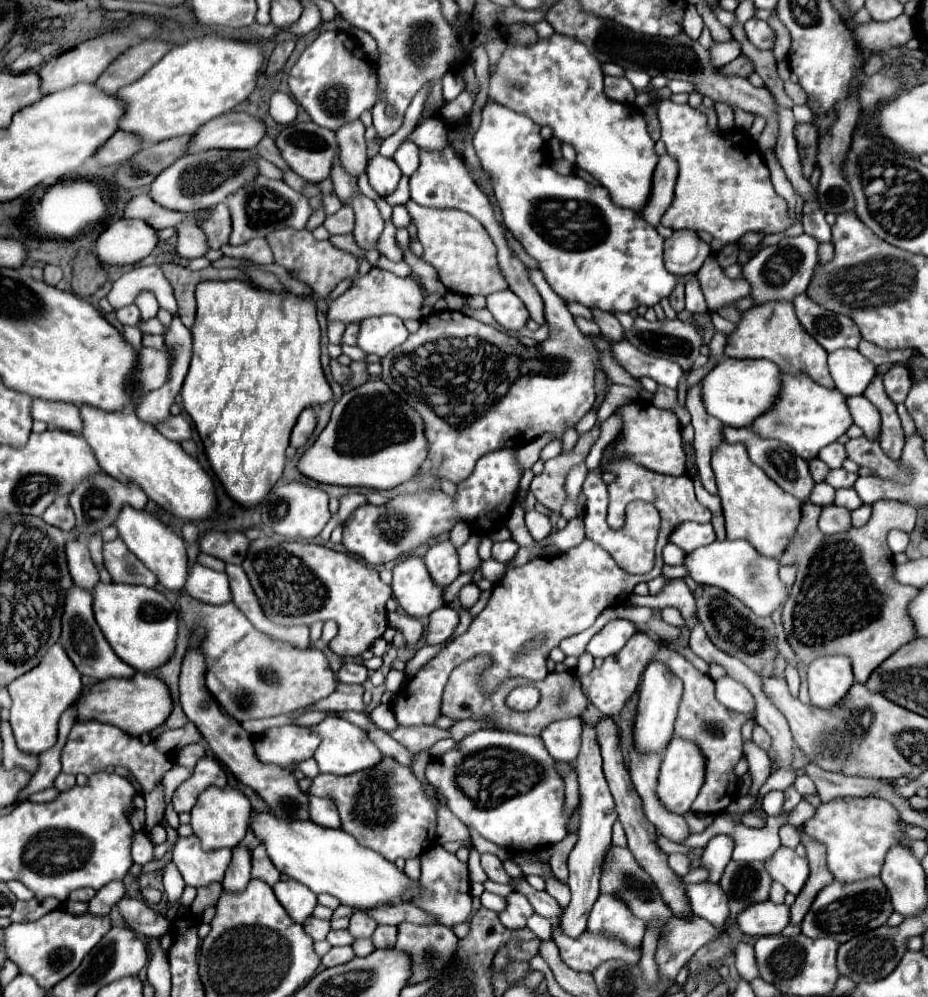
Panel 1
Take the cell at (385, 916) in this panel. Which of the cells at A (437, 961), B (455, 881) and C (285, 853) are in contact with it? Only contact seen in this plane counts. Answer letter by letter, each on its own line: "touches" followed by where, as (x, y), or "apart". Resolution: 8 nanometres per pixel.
A: touches (416, 923)
B: touches (426, 912)
C: touches (383, 905)

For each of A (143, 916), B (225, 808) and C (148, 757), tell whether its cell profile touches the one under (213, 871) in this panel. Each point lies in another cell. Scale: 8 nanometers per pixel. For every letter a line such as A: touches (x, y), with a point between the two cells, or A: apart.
A: apart
B: touches (206, 850)
C: apart

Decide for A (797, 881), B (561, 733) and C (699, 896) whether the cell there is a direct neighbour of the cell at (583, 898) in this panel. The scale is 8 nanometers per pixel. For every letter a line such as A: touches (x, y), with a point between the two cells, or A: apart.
A: apart
B: touches (580, 740)
C: apart

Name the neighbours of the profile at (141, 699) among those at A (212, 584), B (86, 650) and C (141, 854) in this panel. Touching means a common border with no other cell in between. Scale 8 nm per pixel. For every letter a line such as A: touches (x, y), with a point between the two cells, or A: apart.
A: apart
B: touches (116, 677)
C: apart

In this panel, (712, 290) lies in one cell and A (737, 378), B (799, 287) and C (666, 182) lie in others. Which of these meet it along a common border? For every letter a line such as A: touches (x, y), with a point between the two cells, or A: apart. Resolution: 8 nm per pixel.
A: apart
B: touches (748, 285)
C: apart

